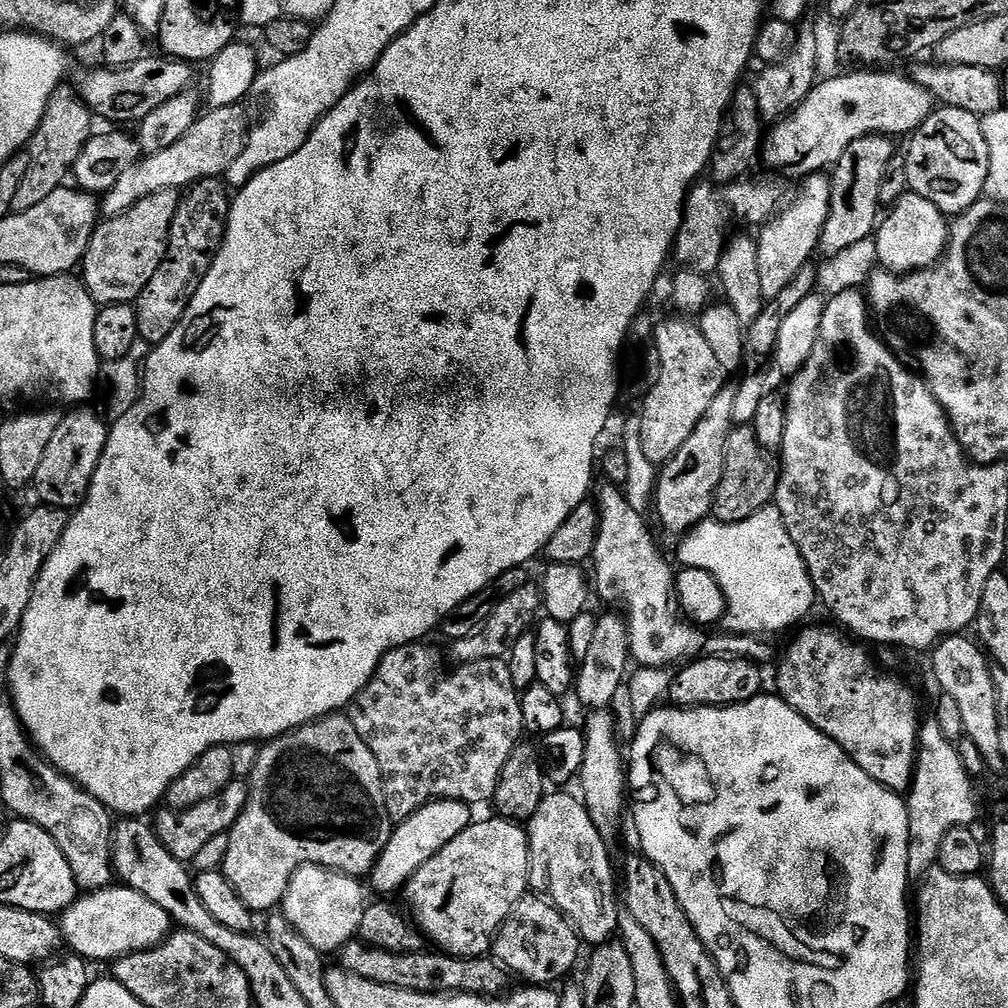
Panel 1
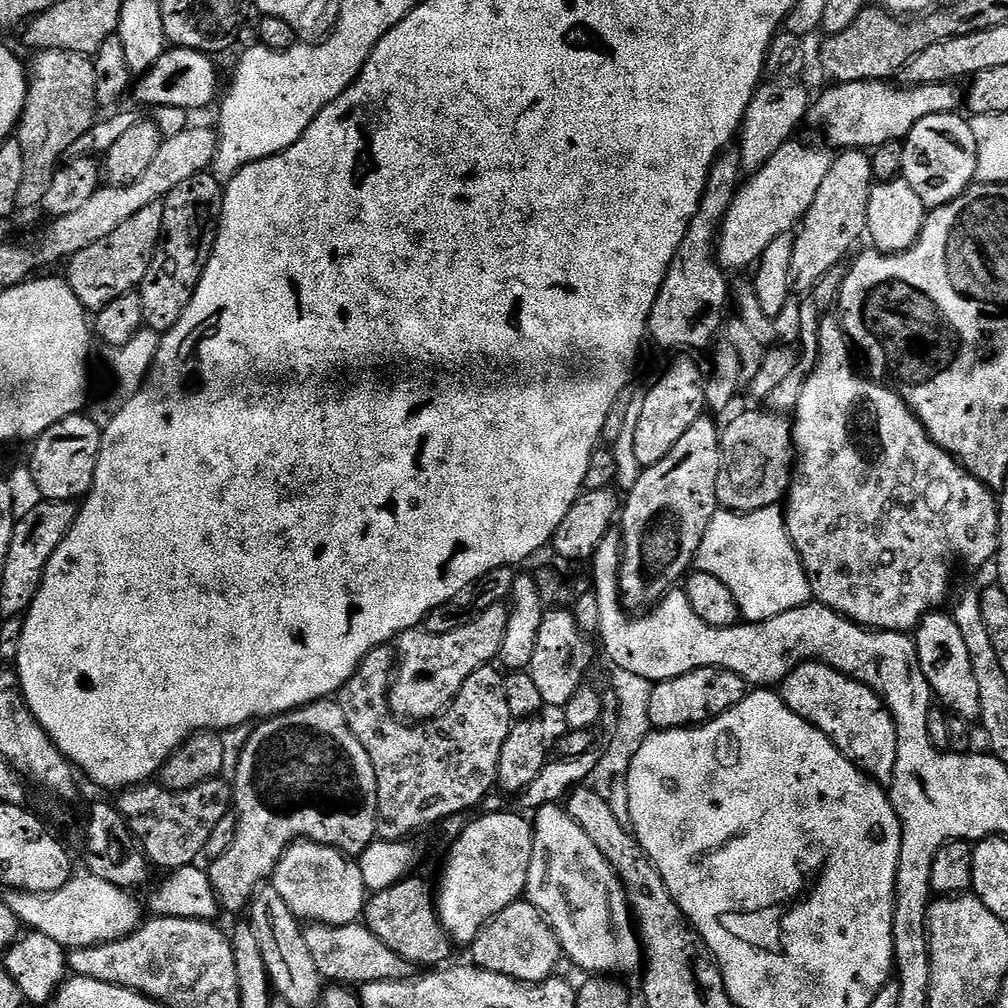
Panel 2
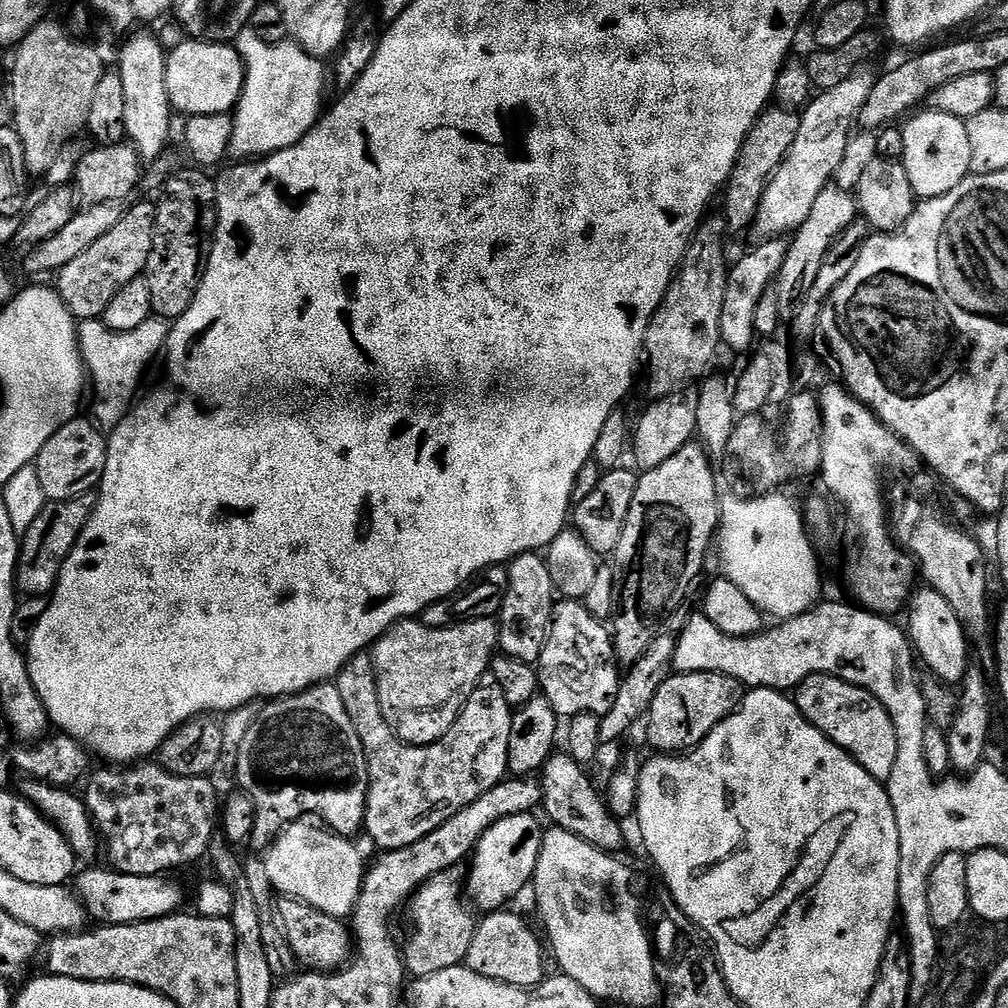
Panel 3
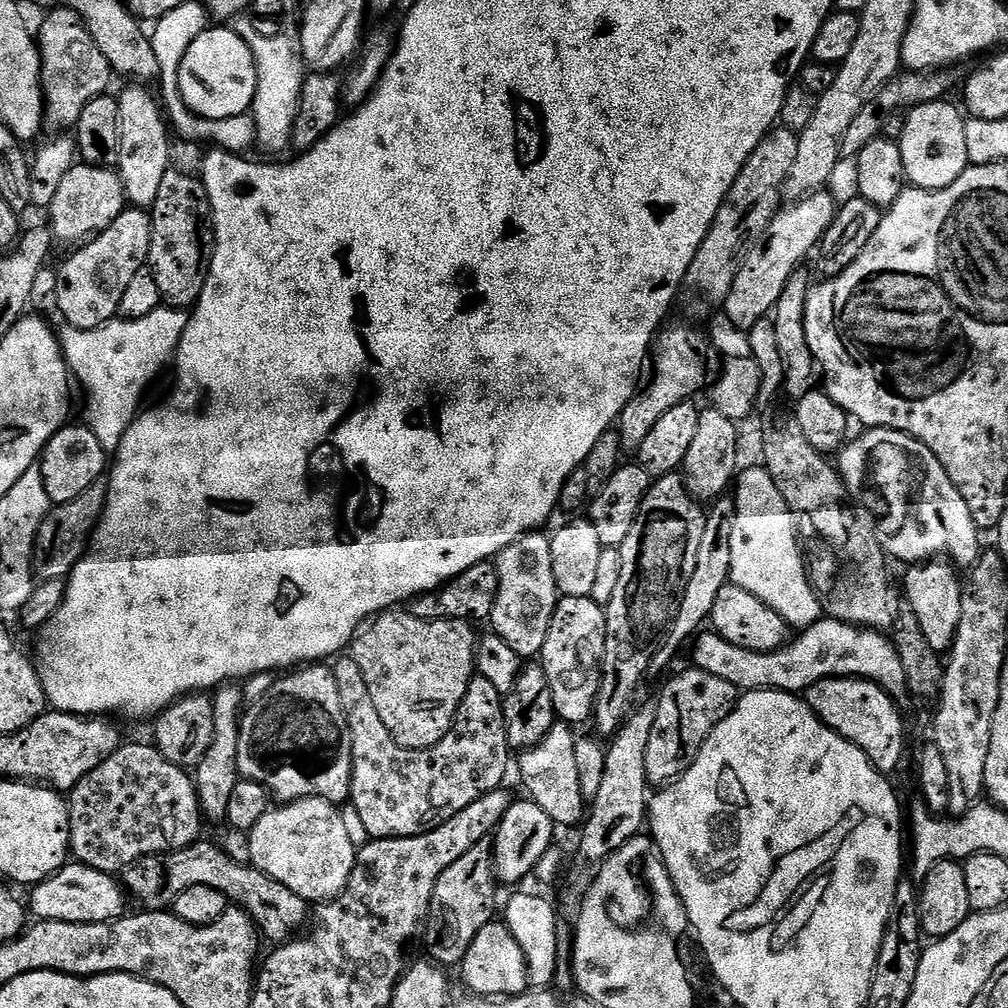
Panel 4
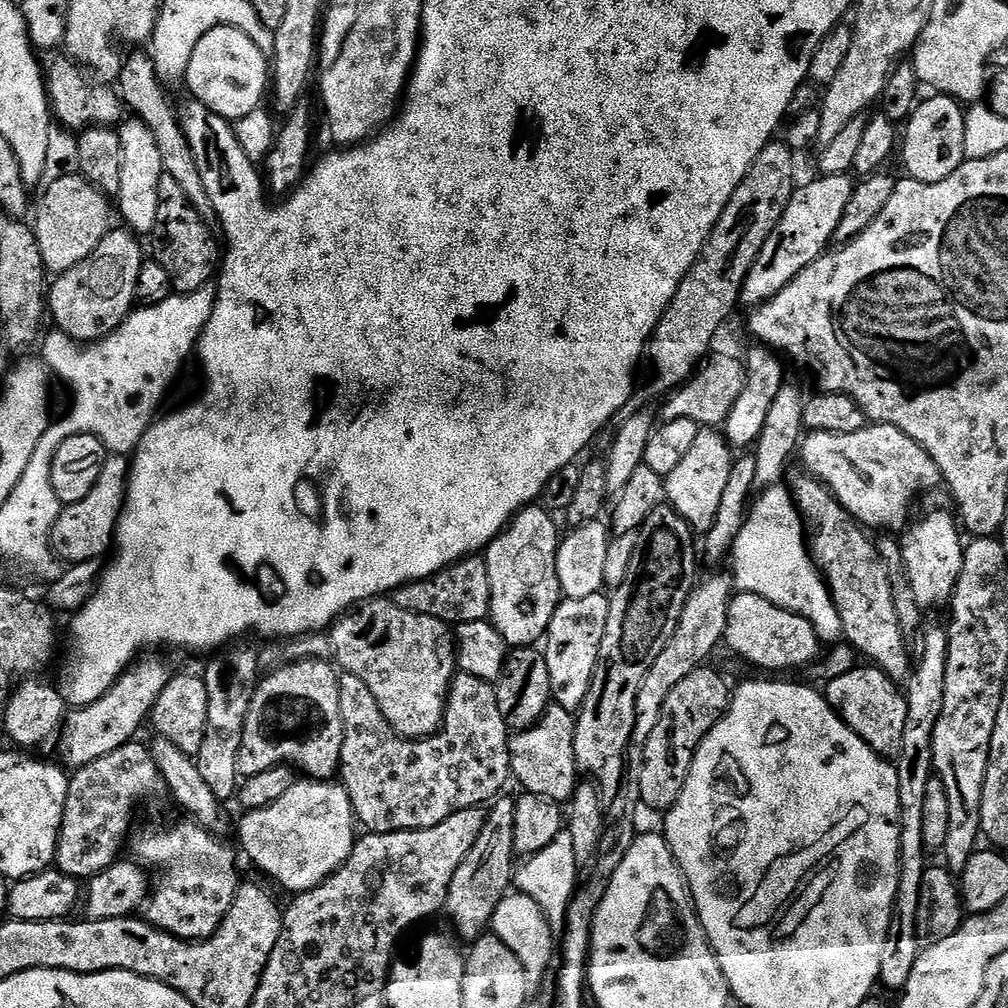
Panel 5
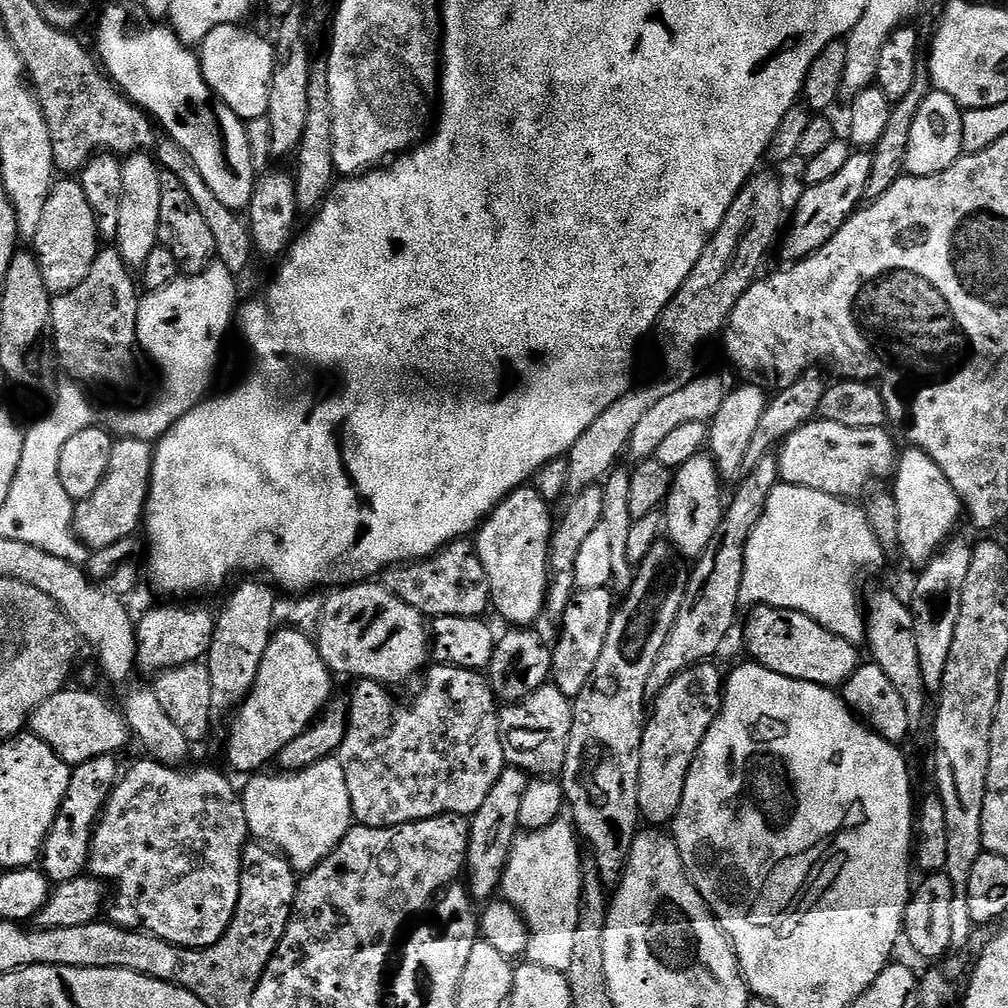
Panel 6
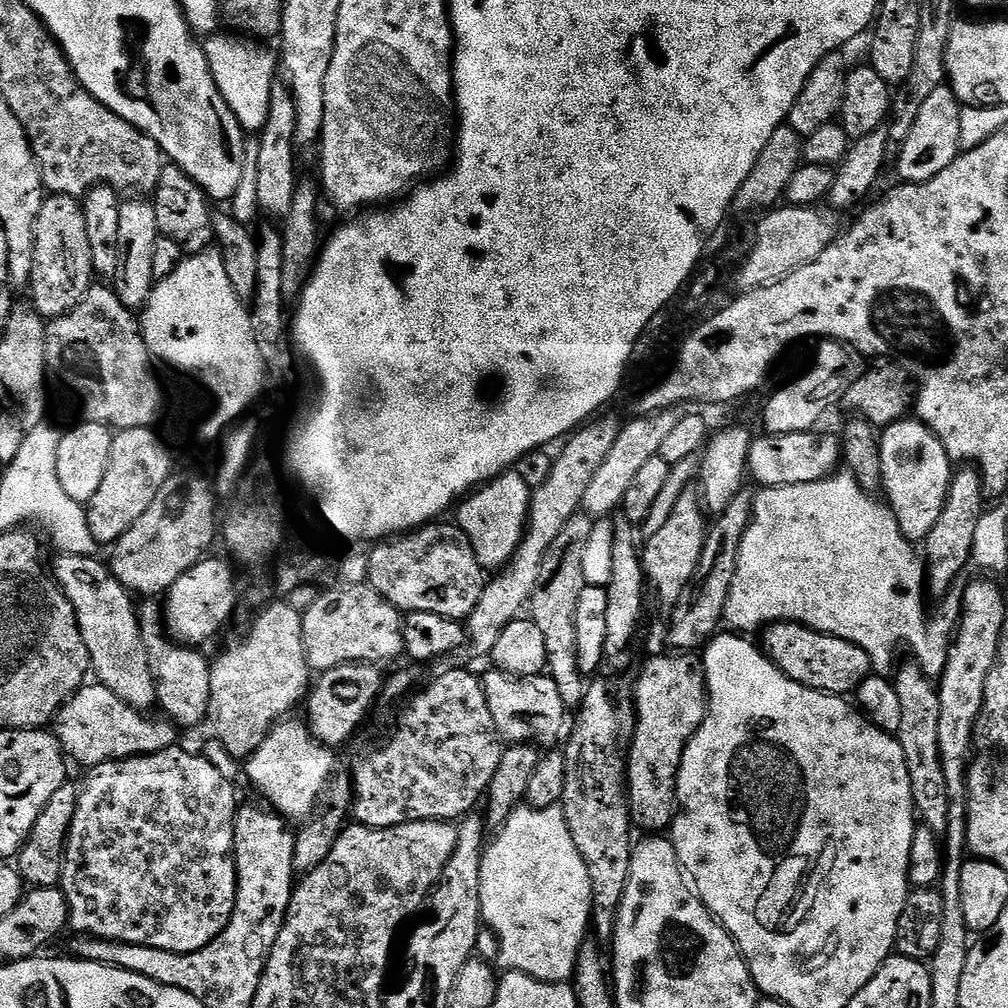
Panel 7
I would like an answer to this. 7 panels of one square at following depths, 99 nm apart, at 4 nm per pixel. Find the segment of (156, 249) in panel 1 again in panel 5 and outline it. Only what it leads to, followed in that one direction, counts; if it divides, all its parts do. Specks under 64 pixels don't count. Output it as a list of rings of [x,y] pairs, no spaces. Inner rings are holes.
[[[116,226],[105,234],[102,242],[78,266],[59,273],[51,281],[46,292],[46,308],[56,319],[55,327],[61,332],[70,334],[81,342],[95,342],[105,334],[113,332],[137,303],[136,287],[138,270],[142,270],[146,253],[131,231]]]

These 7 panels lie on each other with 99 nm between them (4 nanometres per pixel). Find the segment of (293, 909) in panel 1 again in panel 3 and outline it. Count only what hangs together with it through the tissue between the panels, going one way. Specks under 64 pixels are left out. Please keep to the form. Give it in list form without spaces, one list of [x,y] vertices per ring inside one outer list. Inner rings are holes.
[[[306,823],[288,824],[263,853],[266,874],[270,874],[273,889],[331,916],[351,917],[352,910],[360,899],[366,860],[360,857],[359,850],[352,845],[355,843],[349,837],[338,836],[331,830],[315,828]]]

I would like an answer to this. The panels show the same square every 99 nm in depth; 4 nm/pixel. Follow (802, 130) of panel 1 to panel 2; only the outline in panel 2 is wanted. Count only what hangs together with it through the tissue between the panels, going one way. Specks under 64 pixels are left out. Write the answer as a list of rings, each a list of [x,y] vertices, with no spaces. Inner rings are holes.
[[[863,80],[828,86],[811,105],[811,123],[828,123],[827,143],[833,149],[874,150],[891,140],[907,140],[910,130],[914,130],[922,118],[930,118],[930,114],[959,113],[966,100],[965,89],[956,82],[899,87],[895,88],[888,80]]]

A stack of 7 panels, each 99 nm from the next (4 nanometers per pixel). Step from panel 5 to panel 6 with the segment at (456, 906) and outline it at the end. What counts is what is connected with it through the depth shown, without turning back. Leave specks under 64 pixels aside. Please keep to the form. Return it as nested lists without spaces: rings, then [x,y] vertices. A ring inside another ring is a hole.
[[[505,767],[504,773],[494,782],[486,802],[470,817],[468,833],[468,859],[466,861],[466,887],[473,901],[488,902],[497,895],[504,880],[504,867],[521,831],[518,810],[522,810],[522,794],[526,794],[529,777],[518,768]]]

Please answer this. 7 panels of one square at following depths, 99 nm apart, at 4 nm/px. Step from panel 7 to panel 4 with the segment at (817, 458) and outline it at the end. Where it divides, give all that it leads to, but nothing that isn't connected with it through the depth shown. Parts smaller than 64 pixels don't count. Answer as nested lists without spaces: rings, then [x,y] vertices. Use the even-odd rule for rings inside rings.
[[[870,428],[861,433],[857,440],[849,439],[839,449],[838,471],[840,479],[848,487],[849,497],[872,516],[876,524],[876,537],[884,553],[891,559],[893,556],[901,560],[904,566],[932,562],[937,558],[947,558],[960,570],[975,566],[982,551],[982,532],[970,515],[970,504],[962,498],[962,494],[958,494],[958,486],[954,486],[942,462],[938,462],[935,454],[914,437],[893,428]]]

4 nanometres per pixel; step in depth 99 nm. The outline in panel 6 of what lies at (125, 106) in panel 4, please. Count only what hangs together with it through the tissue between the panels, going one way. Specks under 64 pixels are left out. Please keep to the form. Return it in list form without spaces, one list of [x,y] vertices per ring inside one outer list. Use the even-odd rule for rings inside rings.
[[[133,154],[123,161],[122,210],[114,244],[129,269],[138,270],[146,262],[150,250],[158,246],[160,207],[162,206],[161,167],[148,154]]]

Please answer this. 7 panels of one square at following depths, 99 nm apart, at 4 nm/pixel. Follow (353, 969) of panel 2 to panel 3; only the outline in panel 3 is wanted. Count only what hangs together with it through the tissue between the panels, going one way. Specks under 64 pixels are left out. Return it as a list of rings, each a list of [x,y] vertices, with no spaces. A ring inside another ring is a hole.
[[[281,895],[274,904],[274,916],[281,928],[284,929],[284,937],[290,946],[290,950],[296,956],[297,961],[305,969],[313,972],[334,972],[351,961],[354,955],[354,937],[351,927],[341,917],[331,916],[314,906],[310,906],[301,900],[295,900],[293,896]]]

